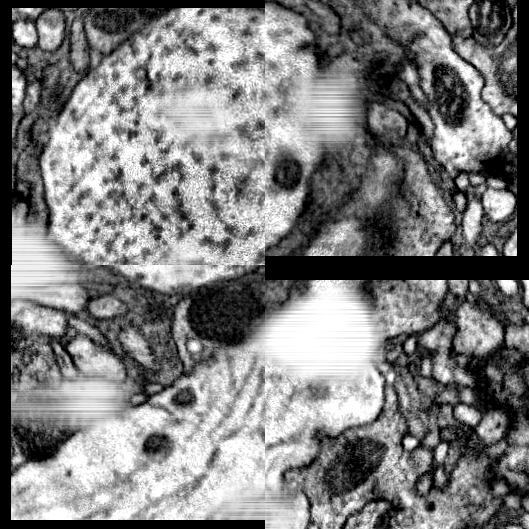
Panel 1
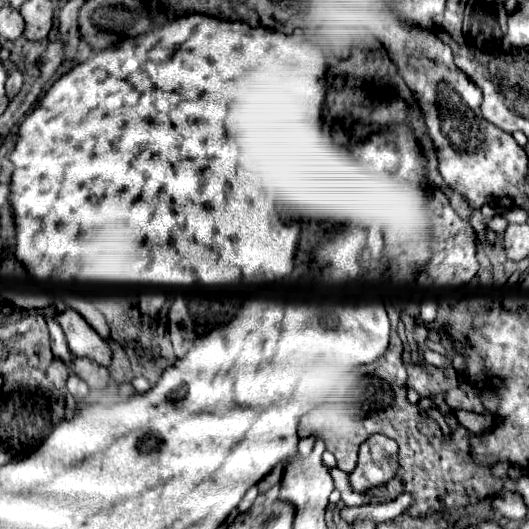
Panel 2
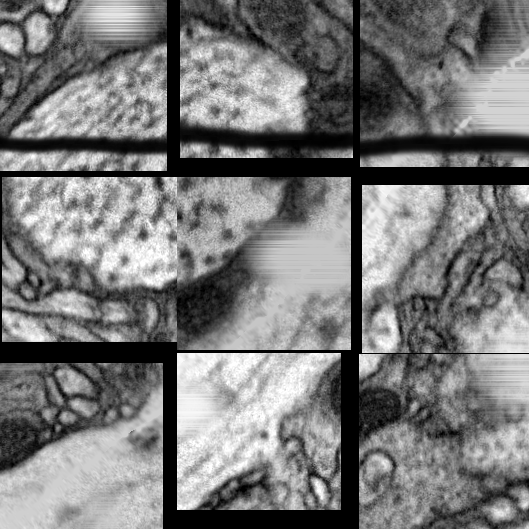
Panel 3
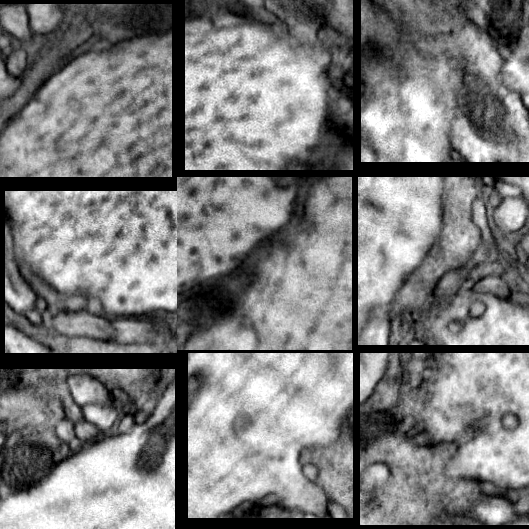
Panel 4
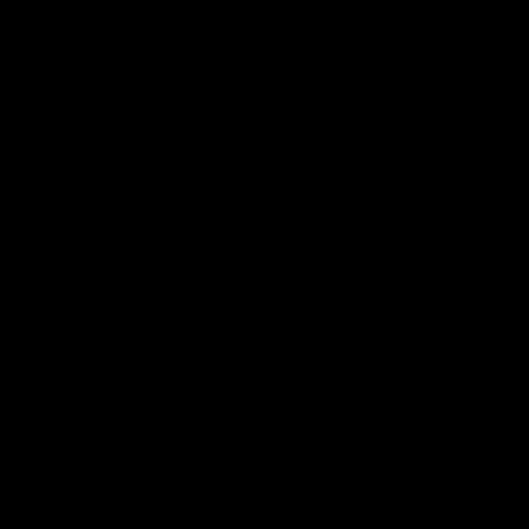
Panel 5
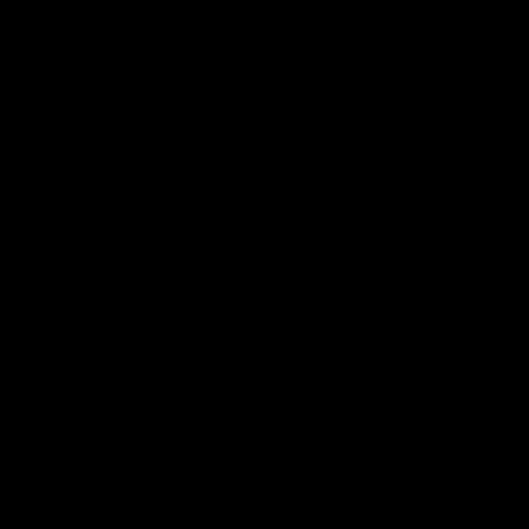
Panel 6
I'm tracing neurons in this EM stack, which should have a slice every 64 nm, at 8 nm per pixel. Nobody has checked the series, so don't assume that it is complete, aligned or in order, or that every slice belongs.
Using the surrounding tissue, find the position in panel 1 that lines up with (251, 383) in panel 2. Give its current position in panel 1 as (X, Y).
(252, 401)

